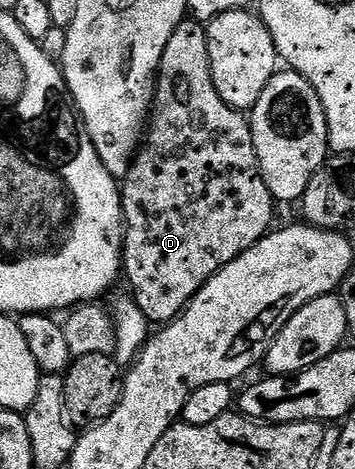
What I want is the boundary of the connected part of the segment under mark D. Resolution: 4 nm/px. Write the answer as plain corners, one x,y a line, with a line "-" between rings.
186,19
171,35
171,39
161,56
161,65
157,68
151,116
147,121
147,132
144,134
143,144
138,148
137,156
133,158
133,165
120,182
119,188
121,190
121,215
123,218
123,277
124,280
129,280
129,285
133,288
131,299
151,323
174,321
184,311
190,299
220,269
227,267
227,263
231,263
239,255
243,255
243,251
247,251
261,237
270,232
271,226
274,224
272,221
275,202
271,191
267,191
267,183
261,177
261,168
257,166
257,152
253,146
253,127
250,118
242,110
232,109
221,98
219,91
215,91
215,83
211,79
211,67
209,66
209,34
202,22

